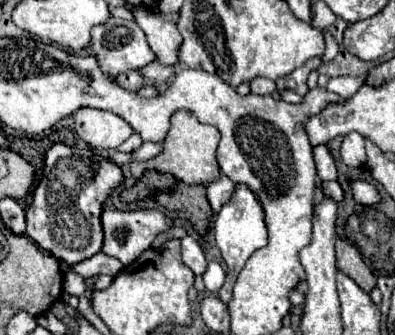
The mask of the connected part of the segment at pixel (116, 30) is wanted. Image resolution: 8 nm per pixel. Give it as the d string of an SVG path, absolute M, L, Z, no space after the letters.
M110 17L106 23L96 25L92 29L92 45L90 47L98 59L102 73L108 75L110 79L116 79L120 73L126 73L132 69L142 69L156 59L146 43L142 29L134 21L124 21L124 19L116 19L116 17Z

